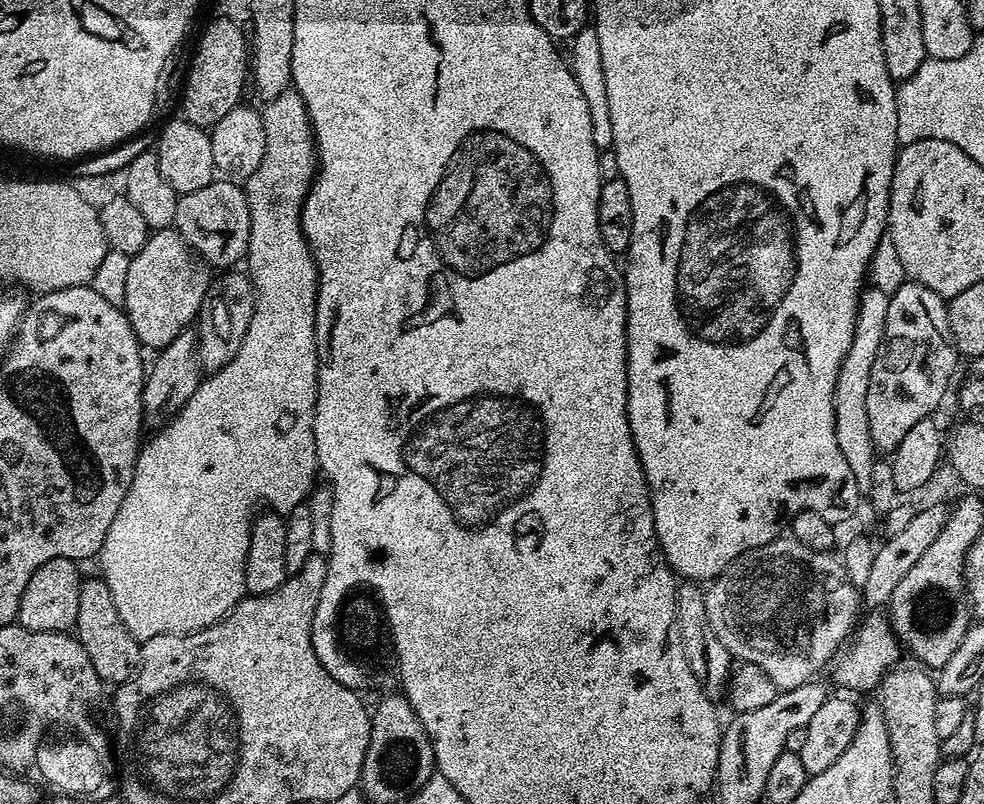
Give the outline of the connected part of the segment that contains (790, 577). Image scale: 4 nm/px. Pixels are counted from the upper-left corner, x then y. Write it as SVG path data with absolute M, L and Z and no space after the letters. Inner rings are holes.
M791 538L771 540L761 548L751 548L729 564L727 570L707 585L704 601L708 627L737 661L758 666L783 690L817 679L828 659L856 624L856 611L862 608L858 588L848 581L847 570L835 555L815 552Z

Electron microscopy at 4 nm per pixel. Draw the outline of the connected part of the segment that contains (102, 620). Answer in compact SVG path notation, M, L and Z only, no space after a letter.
M103 578L96 580L85 579L80 586L78 598L78 618L74 629L80 645L90 656L98 678L105 685L119 686L128 683L136 675L140 667L140 645L126 630L122 618L118 614L118 606L114 606L114 598L110 594L110 586Z

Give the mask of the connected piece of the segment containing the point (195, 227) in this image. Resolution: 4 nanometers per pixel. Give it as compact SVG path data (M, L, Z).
M213 178L202 190L185 192L176 202L176 231L201 260L216 270L231 269L248 255L252 225L248 194L241 185L239 188L231 182L236 183L228 178Z

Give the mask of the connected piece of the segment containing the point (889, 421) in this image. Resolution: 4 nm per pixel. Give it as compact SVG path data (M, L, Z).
M906 282L887 297L888 309L884 312L884 341L880 344L880 353L870 360L870 390L866 390L866 419L870 422L870 438L873 449L880 454L895 453L896 447L910 434L917 422L929 419L932 411L944 400L948 392L948 383L956 372L958 353L952 344L948 306L945 297L934 294L926 286L915 282Z

